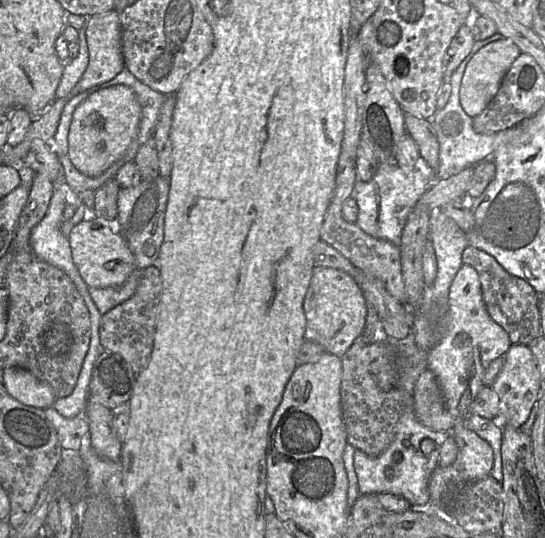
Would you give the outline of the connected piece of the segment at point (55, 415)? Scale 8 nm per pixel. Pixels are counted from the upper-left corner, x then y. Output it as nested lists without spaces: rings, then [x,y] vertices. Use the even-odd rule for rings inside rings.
[[[53,406],[46,408],[44,412],[56,430],[61,448],[79,451],[83,437],[89,434],[89,424],[85,411],[73,418],[63,417]]]

